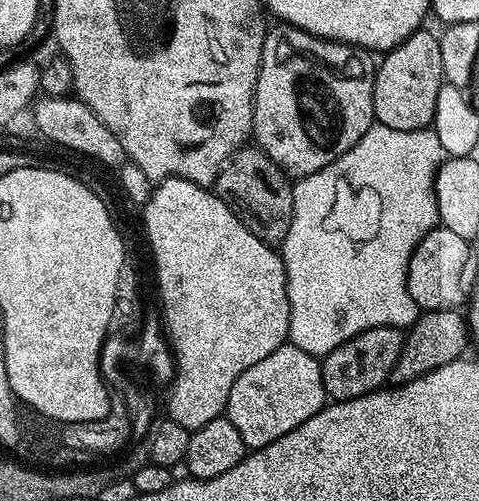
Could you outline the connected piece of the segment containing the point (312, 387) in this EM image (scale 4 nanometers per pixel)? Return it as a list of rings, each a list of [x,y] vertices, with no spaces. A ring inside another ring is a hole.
[[[291,344],[279,346],[270,356],[258,360],[258,364],[250,364],[238,380],[234,380],[234,388],[230,388],[226,417],[242,436],[248,448],[274,444],[278,436],[286,436],[286,432],[294,432],[298,424],[306,424],[310,416],[314,416],[326,404],[321,359],[302,352],[302,348]]]

